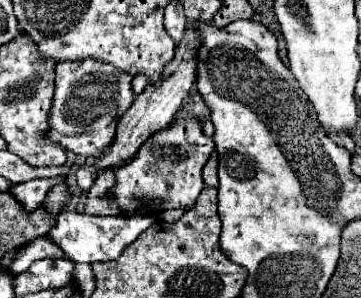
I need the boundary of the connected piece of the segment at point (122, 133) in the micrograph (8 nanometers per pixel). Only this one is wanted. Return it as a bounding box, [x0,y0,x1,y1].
[95,30,199,172]

